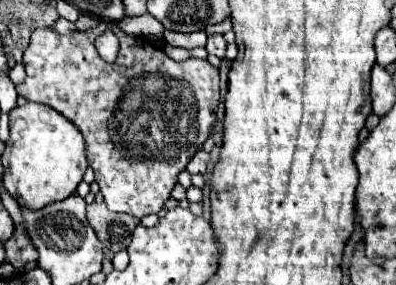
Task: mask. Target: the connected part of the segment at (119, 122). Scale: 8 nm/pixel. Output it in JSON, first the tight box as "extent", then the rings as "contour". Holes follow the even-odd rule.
{"extent":[17,24,219,218],"contour":[[[99,24],[87,32],[71,32],[61,36],[51,28],[37,28],[31,34],[31,42],[23,54],[27,78],[17,86],[17,94],[29,102],[51,106],[71,120],[85,138],[87,162],[95,172],[95,182],[101,186],[107,208],[143,218],[147,214],[157,214],[163,208],[165,200],[171,196],[173,186],[177,184],[177,174],[185,170],[187,162],[209,138],[219,104],[219,68],[199,58],[175,62],[145,38],[129,36],[117,26],[113,26],[113,32],[117,34],[121,48],[117,60],[109,64],[97,54],[93,44],[95,38],[105,30],[107,24]],[[161,120],[167,120],[169,128],[163,128]]]}

